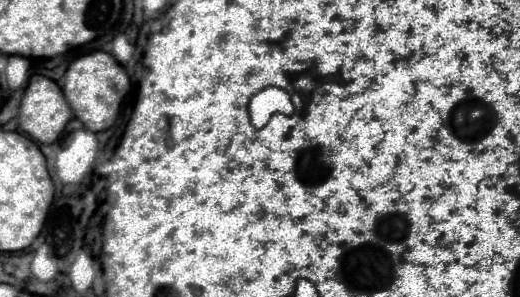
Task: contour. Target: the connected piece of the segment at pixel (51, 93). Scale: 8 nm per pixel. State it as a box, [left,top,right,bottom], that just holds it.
[17,75,71,145]

